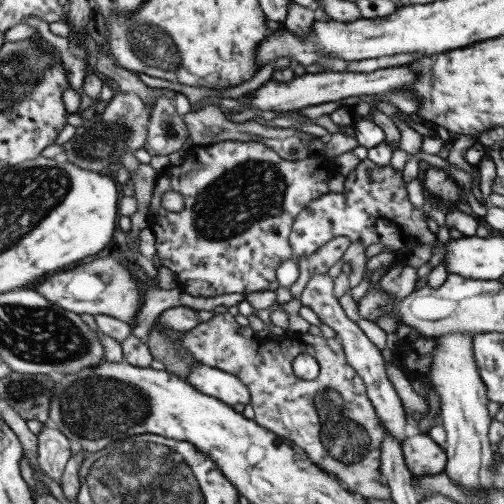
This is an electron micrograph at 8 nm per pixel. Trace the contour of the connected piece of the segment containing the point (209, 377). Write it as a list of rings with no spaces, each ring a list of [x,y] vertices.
[[[202,363],[190,367],[187,380],[196,390],[218,398],[230,406],[249,404],[250,394],[246,384],[237,376]]]

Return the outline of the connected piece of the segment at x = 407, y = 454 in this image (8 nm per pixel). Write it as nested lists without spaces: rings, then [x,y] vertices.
[[[412,432],[401,443],[406,466],[414,476],[440,474],[447,465],[447,454],[427,433]]]

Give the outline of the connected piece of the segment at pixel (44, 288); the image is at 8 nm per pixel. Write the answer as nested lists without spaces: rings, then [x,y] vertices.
[[[95,256],[68,272],[58,272],[36,282],[31,288],[52,303],[76,314],[106,314],[133,326],[140,308],[140,288],[132,272],[112,256]]]

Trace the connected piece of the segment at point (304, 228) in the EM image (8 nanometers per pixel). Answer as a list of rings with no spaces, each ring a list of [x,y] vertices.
[[[370,160],[361,161],[354,171],[345,178],[344,193],[333,193],[323,195],[308,203],[294,219],[292,223],[292,232],[289,234],[289,244],[293,249],[293,253],[297,256],[311,256],[319,251],[322,246],[325,246],[332,237],[344,235],[350,239],[353,244],[360,241],[365,245],[365,249],[372,244],[383,243],[388,251],[392,254],[404,254],[410,252],[414,247],[426,243],[431,245],[432,249],[436,245],[441,245],[438,242],[436,234],[432,234],[426,223],[427,216],[424,210],[417,209],[410,202],[407,194],[407,183],[403,180],[402,172],[394,172],[394,168],[390,165],[378,166]]]

